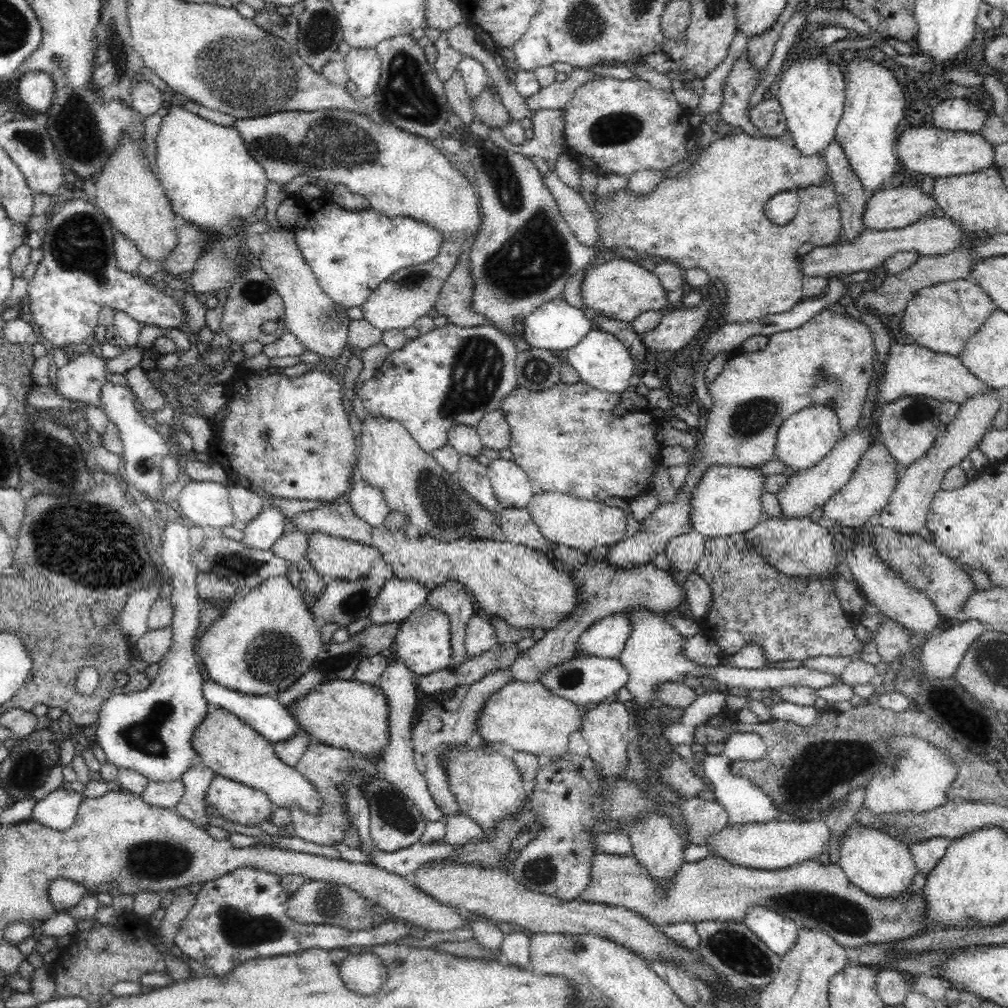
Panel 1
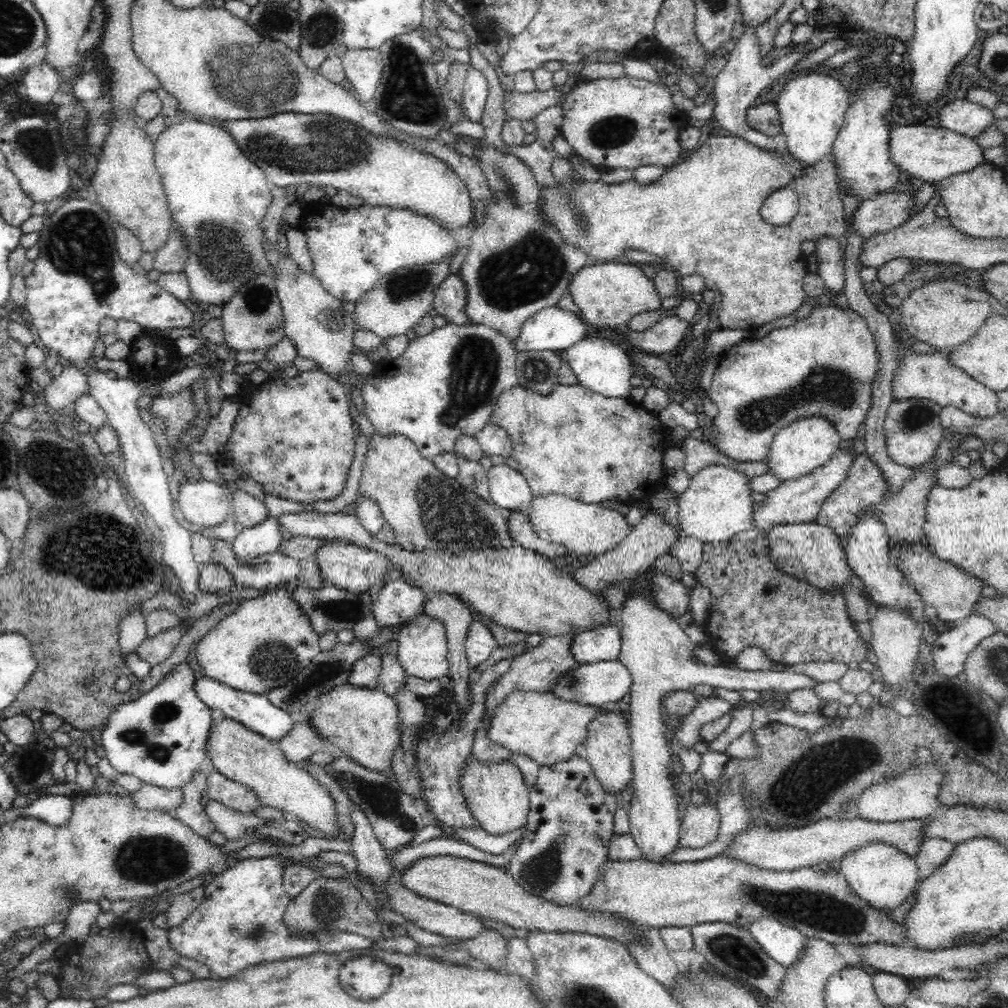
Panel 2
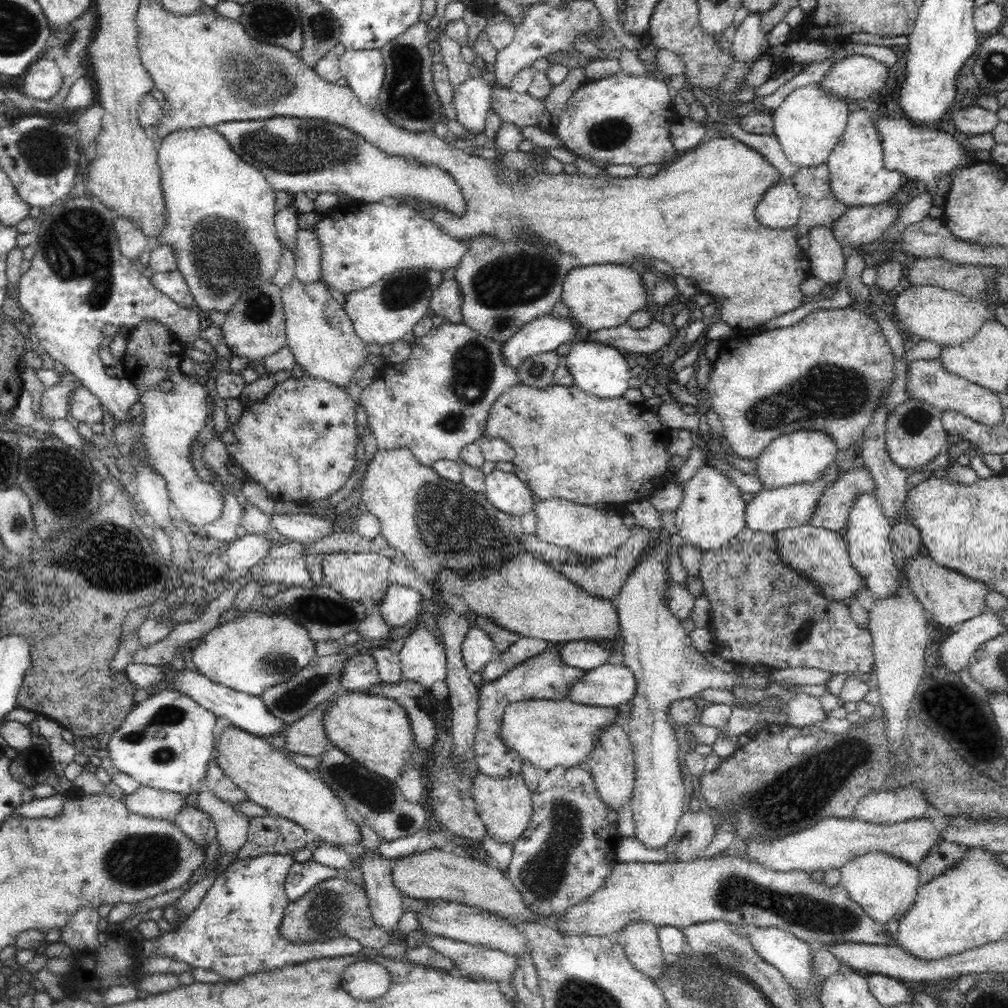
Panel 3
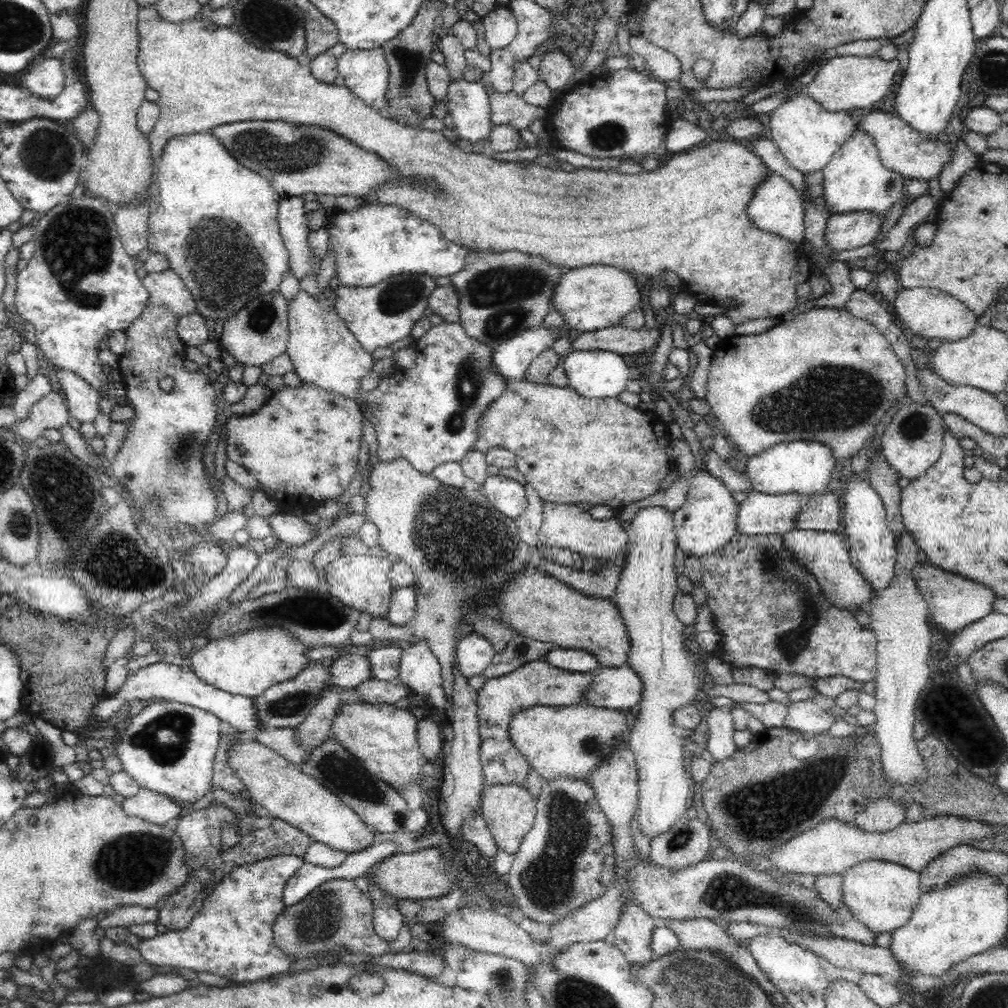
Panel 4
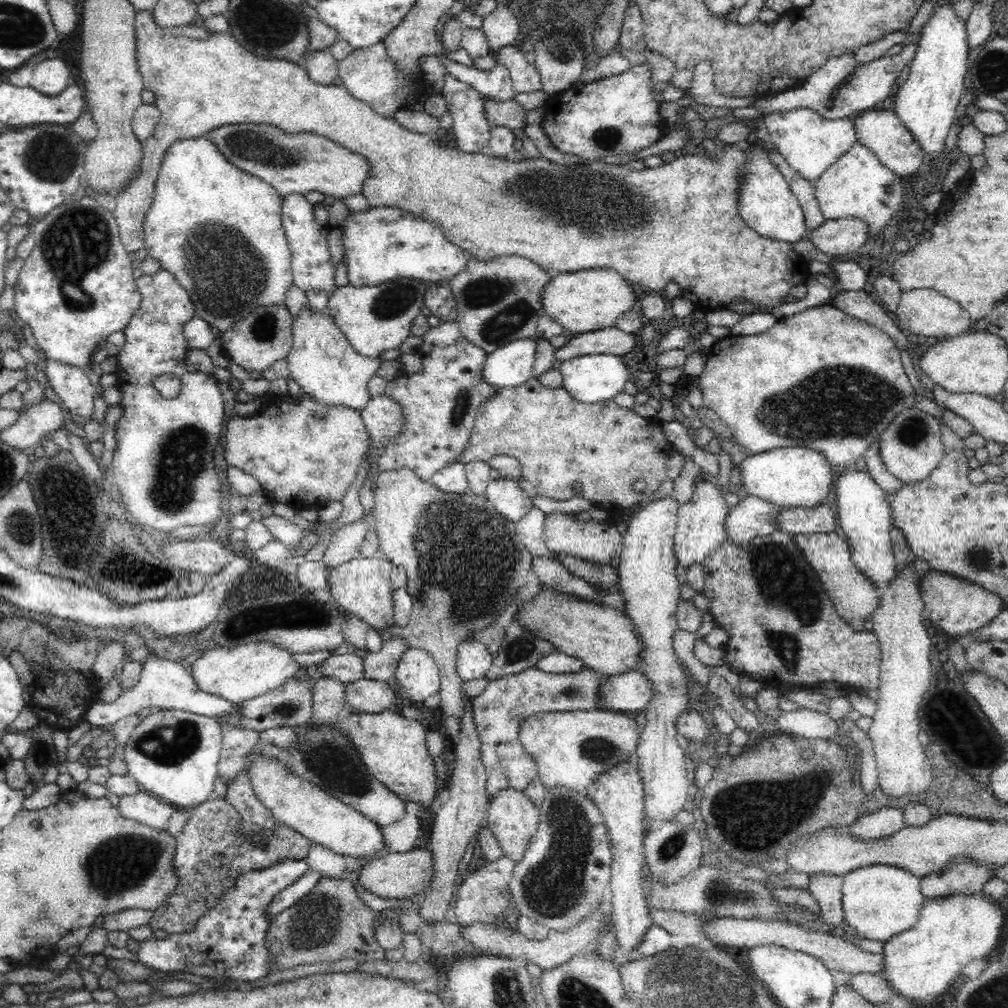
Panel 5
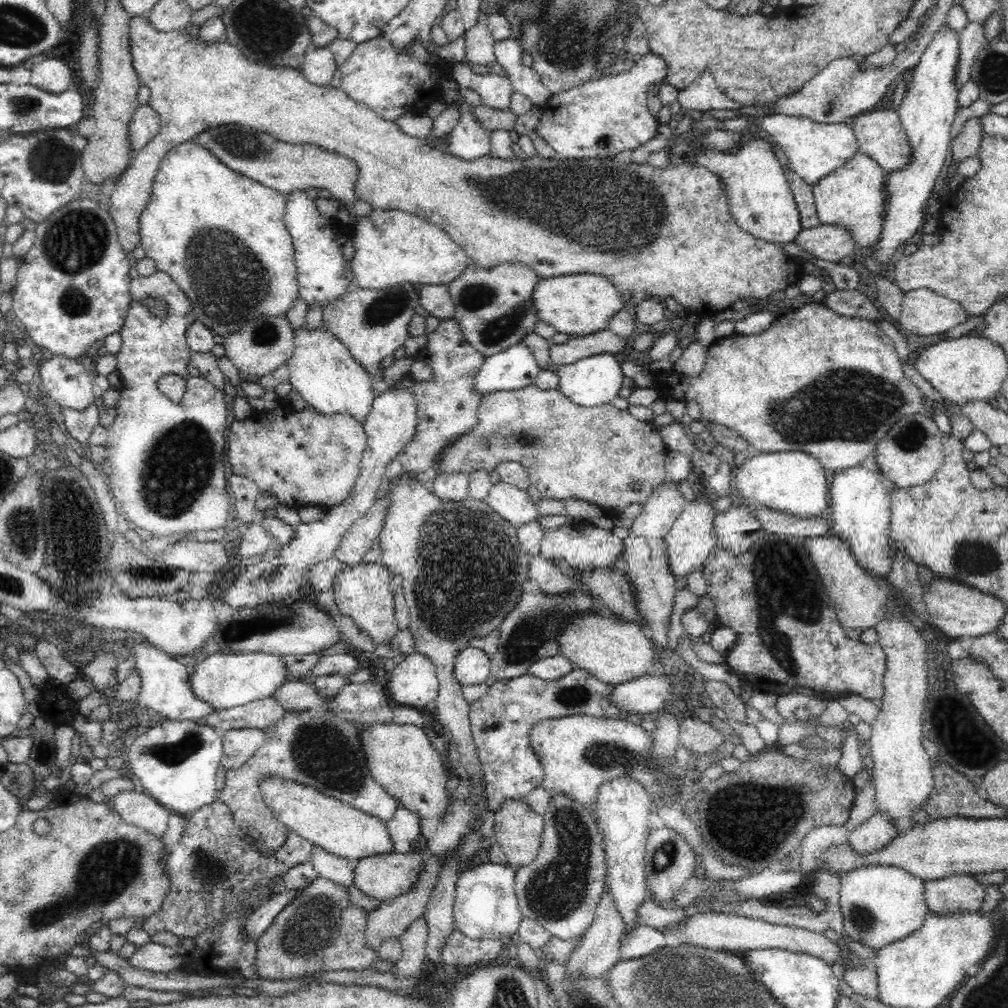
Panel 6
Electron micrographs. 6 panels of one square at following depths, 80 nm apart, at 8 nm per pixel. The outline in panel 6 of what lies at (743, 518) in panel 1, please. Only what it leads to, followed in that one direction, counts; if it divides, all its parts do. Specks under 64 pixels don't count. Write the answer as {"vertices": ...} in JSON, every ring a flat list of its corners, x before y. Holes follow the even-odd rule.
{"vertices":[[702,497,698,502,688,501,682,509,682,514,674,522,672,531,663,537,669,570,675,580,688,577,692,572,699,571,716,548,716,540,713,536,714,518,715,512,710,508,706,498]]}

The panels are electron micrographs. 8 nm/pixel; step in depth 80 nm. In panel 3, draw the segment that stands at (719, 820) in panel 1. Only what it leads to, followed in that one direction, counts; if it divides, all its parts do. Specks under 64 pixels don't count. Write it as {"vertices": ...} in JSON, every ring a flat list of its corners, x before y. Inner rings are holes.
{"vertices":[[686,811,679,818,674,834,662,849,668,855,666,861,683,863,702,858,703,852,712,842,716,827,706,812]]}

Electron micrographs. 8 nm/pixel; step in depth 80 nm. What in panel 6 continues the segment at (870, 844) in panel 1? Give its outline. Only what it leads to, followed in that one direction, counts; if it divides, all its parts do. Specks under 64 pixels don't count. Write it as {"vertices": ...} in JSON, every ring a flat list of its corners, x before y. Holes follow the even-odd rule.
{"vertices":[[876,864,842,874,838,907,842,913,844,934,852,942,859,942,875,952,912,935,925,923,928,914,924,883,902,868]]}

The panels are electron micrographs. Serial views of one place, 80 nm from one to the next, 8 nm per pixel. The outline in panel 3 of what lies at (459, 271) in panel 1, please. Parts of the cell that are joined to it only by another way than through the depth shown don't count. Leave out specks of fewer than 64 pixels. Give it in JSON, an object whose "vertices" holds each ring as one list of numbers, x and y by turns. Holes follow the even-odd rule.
{"vertices":[[456,279,442,281,438,288,434,289,430,299,430,310,436,313,436,316,442,316,444,322,460,324,462,293]]}

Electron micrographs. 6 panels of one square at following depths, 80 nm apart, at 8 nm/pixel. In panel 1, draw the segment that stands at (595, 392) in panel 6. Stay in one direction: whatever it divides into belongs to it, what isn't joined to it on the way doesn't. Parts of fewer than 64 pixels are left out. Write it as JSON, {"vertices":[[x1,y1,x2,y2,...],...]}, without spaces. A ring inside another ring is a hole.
{"vertices":[[594,329,582,337,572,348,569,348,567,364,574,367,580,380,596,390,621,395,628,390,628,382,634,374,634,362,622,342,606,331]]}

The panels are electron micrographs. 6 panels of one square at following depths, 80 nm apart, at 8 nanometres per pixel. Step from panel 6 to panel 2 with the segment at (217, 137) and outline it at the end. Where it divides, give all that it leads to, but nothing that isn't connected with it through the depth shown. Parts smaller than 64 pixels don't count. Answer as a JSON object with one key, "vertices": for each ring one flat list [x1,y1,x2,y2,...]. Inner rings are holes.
{"vertices":[[286,112,263,119,224,121,220,128,234,137,236,145,255,166,264,172,272,187,316,186,346,190,352,196,360,197,370,206,392,206,407,208,418,214,432,214,446,222,448,229,462,228,472,220,472,205,466,185,446,165,434,156,422,154,418,149,398,143,396,139,376,139,366,129,350,121,325,114,302,115]]}

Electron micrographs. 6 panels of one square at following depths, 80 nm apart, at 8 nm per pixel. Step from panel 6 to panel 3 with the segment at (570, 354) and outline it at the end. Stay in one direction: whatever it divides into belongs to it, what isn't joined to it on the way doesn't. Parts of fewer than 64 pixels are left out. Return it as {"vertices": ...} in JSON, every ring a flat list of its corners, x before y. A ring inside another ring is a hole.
{"vertices":[[653,320,646,328,635,329,624,323,614,328,588,331,582,343,606,345,620,352,650,354,664,348,674,335,676,330,673,326]]}

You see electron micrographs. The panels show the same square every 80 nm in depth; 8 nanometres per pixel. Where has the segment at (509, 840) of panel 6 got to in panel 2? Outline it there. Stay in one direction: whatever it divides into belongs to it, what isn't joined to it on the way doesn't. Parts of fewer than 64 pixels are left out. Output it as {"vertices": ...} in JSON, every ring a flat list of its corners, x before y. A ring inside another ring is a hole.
{"vertices":[[471,756,461,772,461,784,471,815,488,834,500,836,527,826,530,792,517,765,510,761,482,765]]}

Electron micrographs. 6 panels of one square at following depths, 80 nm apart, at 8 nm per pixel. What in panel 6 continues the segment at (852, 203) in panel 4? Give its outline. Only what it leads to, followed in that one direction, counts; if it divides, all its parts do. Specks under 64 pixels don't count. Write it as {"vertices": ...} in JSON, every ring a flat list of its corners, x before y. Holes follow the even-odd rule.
{"vertices":[[858,154,853,159,846,166,813,184,812,196,820,224,844,227,844,231,854,239,854,248,863,252,872,247,880,236,884,200,888,198,886,180,889,174,866,155]]}

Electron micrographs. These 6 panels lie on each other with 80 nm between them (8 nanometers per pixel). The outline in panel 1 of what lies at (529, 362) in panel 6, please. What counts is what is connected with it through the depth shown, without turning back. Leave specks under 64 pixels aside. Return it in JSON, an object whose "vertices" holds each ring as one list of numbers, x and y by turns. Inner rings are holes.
{"vertices":[[563,297,542,304,522,323,522,341,530,349,568,350,591,331,584,311,572,308]]}

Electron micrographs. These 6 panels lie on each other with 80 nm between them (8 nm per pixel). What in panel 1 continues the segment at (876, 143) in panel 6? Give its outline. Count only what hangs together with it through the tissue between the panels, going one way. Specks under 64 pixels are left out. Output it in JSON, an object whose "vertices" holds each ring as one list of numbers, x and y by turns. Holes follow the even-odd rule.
{"vertices":[[932,124,928,128,910,128,898,133,894,152,904,168,934,179,970,174,995,166,994,146,980,133,942,130]]}

